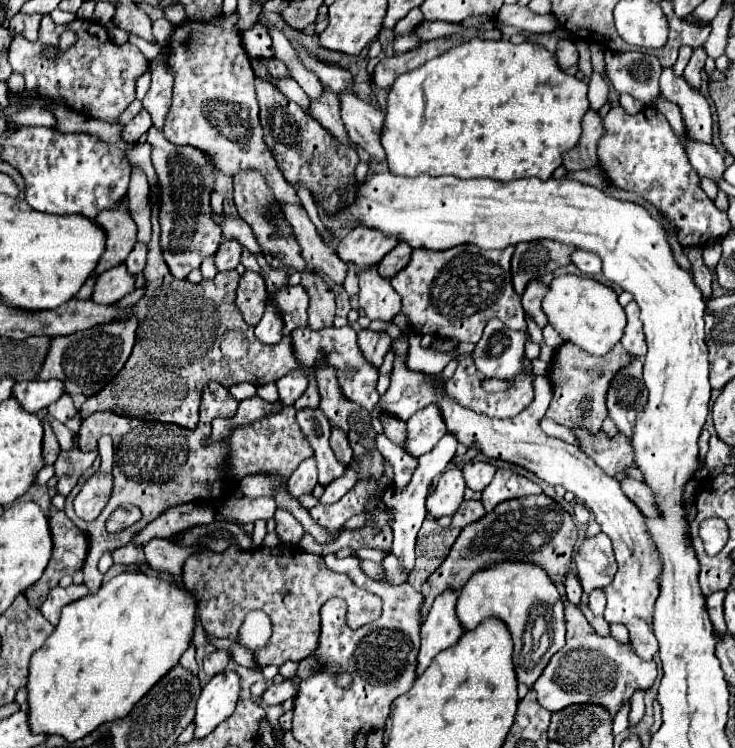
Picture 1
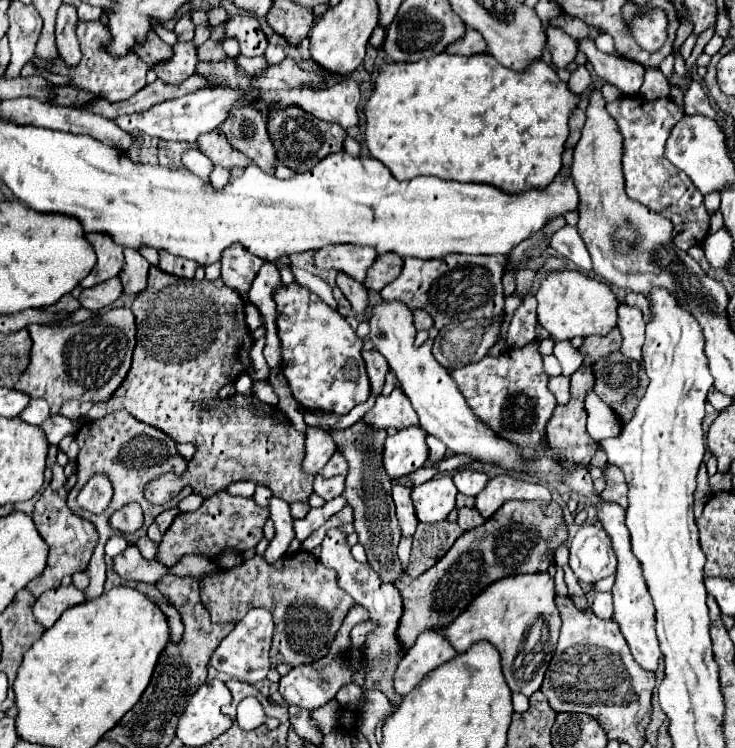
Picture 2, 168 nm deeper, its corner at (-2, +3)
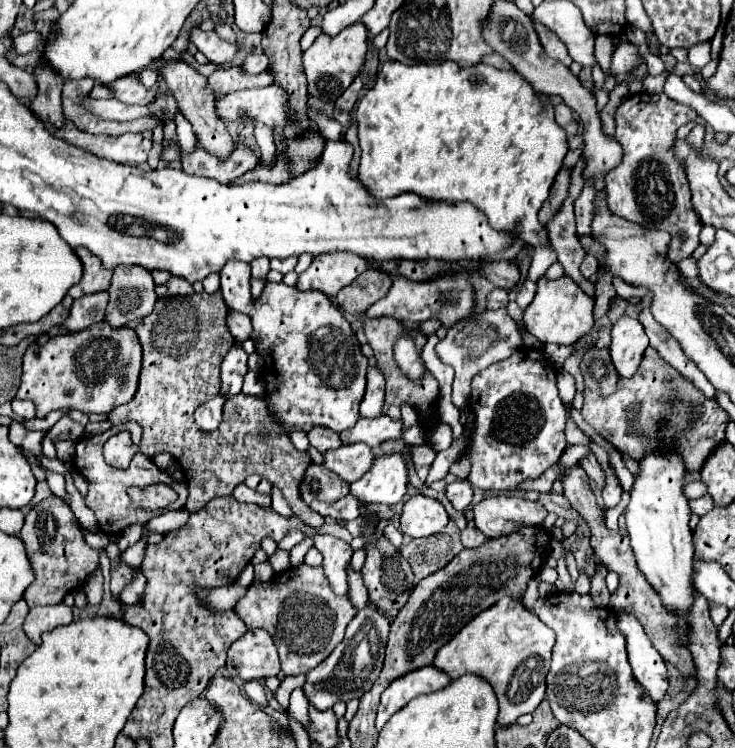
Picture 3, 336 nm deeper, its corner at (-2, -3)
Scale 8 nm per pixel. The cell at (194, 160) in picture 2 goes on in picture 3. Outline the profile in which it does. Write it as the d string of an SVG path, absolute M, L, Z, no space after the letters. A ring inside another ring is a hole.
M179 110L175 112L175 124L177 124L177 140L181 142L183 150L189 152L195 146L195 132L193 132L189 120Z

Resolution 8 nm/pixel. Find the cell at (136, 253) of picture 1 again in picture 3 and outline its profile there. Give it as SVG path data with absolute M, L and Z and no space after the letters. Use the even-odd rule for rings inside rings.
M119 266L113 270L107 292L109 304L105 310L105 322L113 326L113 330L149 316L157 300L151 272L141 266Z

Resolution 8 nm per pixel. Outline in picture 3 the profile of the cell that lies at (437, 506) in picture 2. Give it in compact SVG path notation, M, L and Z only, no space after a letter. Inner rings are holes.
M423 494L411 496L401 514L401 532L411 538L425 538L441 532L449 522L445 508Z

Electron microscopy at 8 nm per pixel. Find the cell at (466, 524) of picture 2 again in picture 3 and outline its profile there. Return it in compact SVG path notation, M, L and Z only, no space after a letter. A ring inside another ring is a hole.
M469 526L467 530L461 532L461 542L463 542L465 548L477 548L477 546L481 546L485 540L487 540L487 538L485 538L477 528L471 528L471 526Z

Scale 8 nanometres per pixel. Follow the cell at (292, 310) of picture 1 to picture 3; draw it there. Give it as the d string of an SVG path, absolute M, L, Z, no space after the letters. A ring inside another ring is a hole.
M255 258L251 262L251 274L253 274L253 278L265 280L267 272L269 272L269 258Z

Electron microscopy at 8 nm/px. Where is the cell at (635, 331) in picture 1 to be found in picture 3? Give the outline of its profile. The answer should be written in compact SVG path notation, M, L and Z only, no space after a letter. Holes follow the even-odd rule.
M621 316L617 324L613 324L609 350L611 350L613 366L617 368L617 374L621 378L629 378L637 372L647 346L649 346L649 338L639 320Z

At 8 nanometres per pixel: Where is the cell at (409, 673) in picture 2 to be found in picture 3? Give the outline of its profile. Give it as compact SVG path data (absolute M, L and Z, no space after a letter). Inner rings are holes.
M425 666L419 670L413 670L399 680L395 680L383 694L381 694L381 704L377 712L377 730L385 726L385 722L401 710L409 700L421 696L421 694L431 694L441 688L445 688L451 680L447 674L437 670L435 666Z

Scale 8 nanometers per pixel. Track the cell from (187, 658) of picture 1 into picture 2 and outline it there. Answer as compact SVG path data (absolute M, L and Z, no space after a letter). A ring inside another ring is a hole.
M161 598L157 604L159 604L159 608L161 608L161 610L165 610L165 612L167 612L165 616L167 616L167 622L171 628L172 641L175 643L180 642L182 640L184 625L179 612L173 604L169 604L169 600L163 600L163 598Z

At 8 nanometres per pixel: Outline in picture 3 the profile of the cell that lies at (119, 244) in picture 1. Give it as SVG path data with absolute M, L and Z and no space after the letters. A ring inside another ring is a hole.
M75 248L75 254L79 256L81 264L83 264L83 278L75 286L69 288L69 296L81 298L85 294L107 290L111 284L111 272L105 270L101 266L101 262L97 262L99 258L89 254L89 250L85 250L85 248Z

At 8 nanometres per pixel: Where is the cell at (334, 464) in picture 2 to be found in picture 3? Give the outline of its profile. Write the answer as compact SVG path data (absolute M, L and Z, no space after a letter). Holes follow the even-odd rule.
M311 464L305 472L305 478L301 482L301 498L311 504L313 500L323 502L337 502L343 496L349 494L349 484L343 478L337 478L331 470L325 470L325 466Z

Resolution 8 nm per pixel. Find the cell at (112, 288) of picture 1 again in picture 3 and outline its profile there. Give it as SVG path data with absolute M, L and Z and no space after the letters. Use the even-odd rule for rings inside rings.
M107 292L89 294L85 298L75 300L73 306L69 308L69 318L59 328L63 328L69 334L75 334L75 332L87 330L89 326L101 322L103 316L105 316L107 300L109 300Z

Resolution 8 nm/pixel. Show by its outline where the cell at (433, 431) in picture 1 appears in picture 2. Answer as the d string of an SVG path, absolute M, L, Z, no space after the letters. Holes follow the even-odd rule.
M409 426L385 440L383 464L391 478L403 478L427 462L427 436L421 426Z

